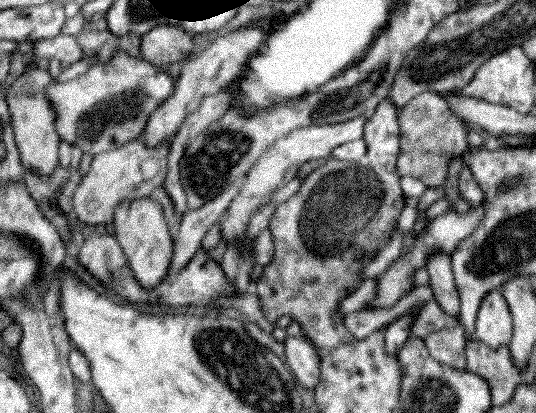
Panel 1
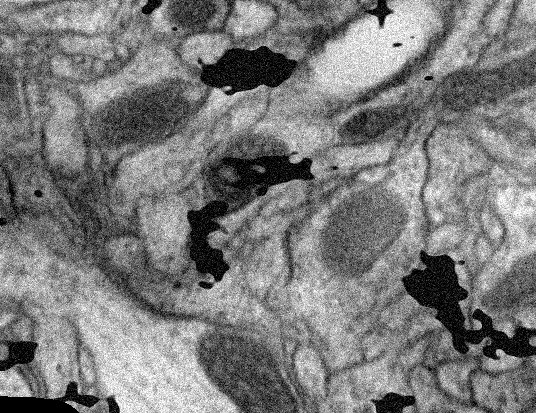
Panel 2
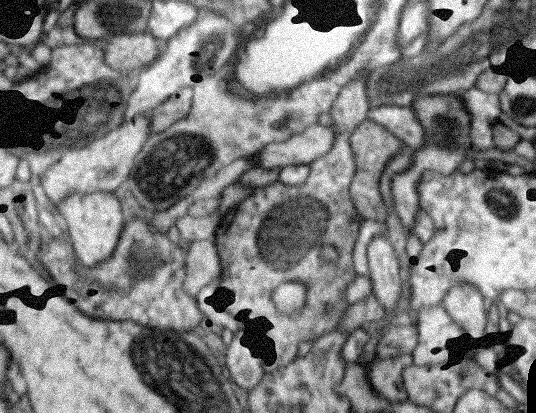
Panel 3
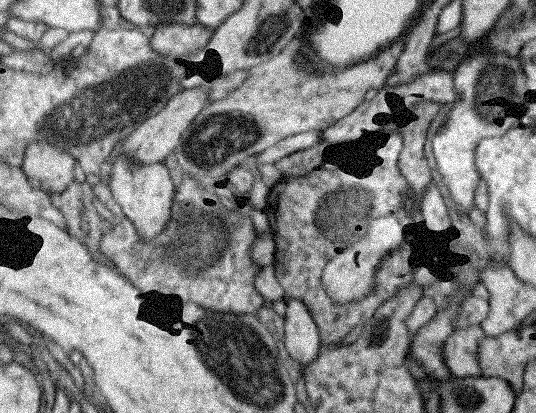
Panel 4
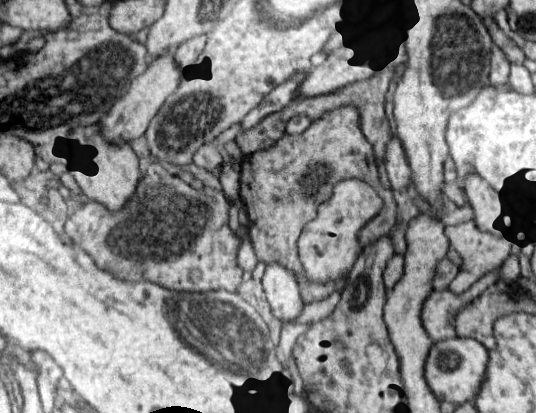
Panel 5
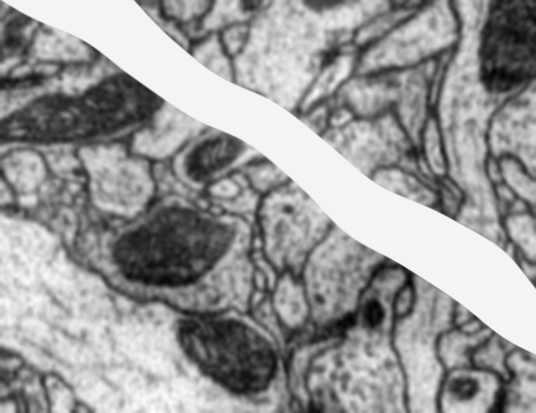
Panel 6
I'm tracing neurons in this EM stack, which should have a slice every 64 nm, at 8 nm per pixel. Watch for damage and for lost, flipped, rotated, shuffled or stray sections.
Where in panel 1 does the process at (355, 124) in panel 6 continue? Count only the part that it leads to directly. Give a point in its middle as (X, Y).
(342, 216)

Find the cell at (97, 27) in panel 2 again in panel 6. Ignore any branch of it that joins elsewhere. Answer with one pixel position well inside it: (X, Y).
(59, 41)

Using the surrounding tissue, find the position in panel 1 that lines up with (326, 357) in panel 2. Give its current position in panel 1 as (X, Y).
(316, 338)

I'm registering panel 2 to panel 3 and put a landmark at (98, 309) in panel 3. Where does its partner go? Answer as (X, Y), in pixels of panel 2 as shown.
(167, 304)

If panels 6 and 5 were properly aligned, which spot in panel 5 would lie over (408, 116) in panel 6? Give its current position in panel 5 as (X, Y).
(366, 122)

